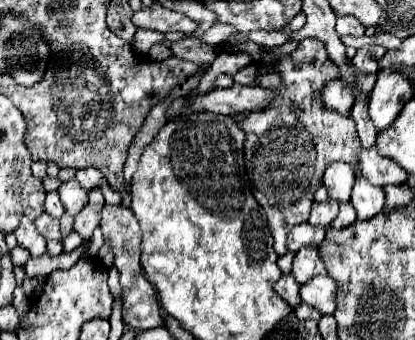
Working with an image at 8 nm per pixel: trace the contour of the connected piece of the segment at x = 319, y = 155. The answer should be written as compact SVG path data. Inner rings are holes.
M301 40L295 52L273 62L271 72L281 78L277 86L281 96L277 96L265 112L243 112L239 126L247 136L245 168L251 180L251 192L267 212L271 236L275 238L275 252L283 256L287 252L285 240L289 230L309 218L313 194L321 186L325 168L337 160L347 160L347 164L357 166L357 150L361 144L351 116L337 114L321 104L323 84L341 78L339 68L329 60L321 40ZM293 104L301 108L303 118L293 116Z

